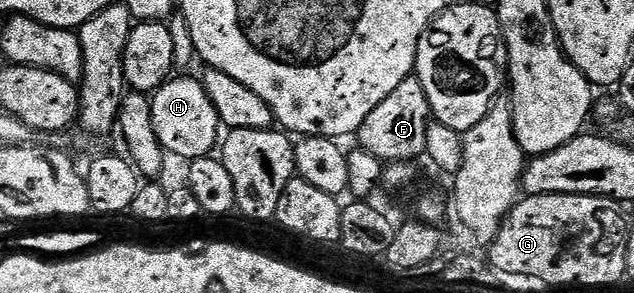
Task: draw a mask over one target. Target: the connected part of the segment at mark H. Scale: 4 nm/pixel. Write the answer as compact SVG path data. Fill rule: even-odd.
M170 78L158 91L152 92L151 117L154 121L155 136L161 142L164 152L170 156L178 155L185 159L184 161L212 156L223 135L221 117L200 78L177 78Z

